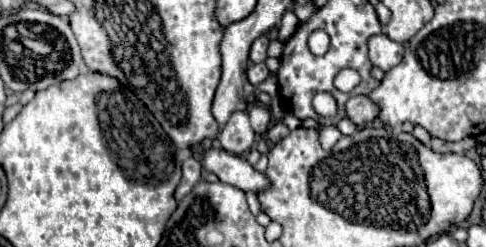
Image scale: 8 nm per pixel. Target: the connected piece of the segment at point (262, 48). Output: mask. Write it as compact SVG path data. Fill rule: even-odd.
M261 36L259 40L255 40L253 42L253 46L251 46L251 54L249 54L249 60L251 62L265 62L265 58L267 58L267 46L269 46L269 40L267 40L267 36Z

